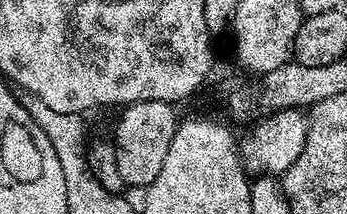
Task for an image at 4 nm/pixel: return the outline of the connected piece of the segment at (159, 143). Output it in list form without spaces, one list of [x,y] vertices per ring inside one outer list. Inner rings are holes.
[[[135,101],[121,110],[122,118],[114,129],[114,169],[124,184],[149,187],[156,175],[160,175],[168,146],[180,124],[174,109],[168,101]]]

